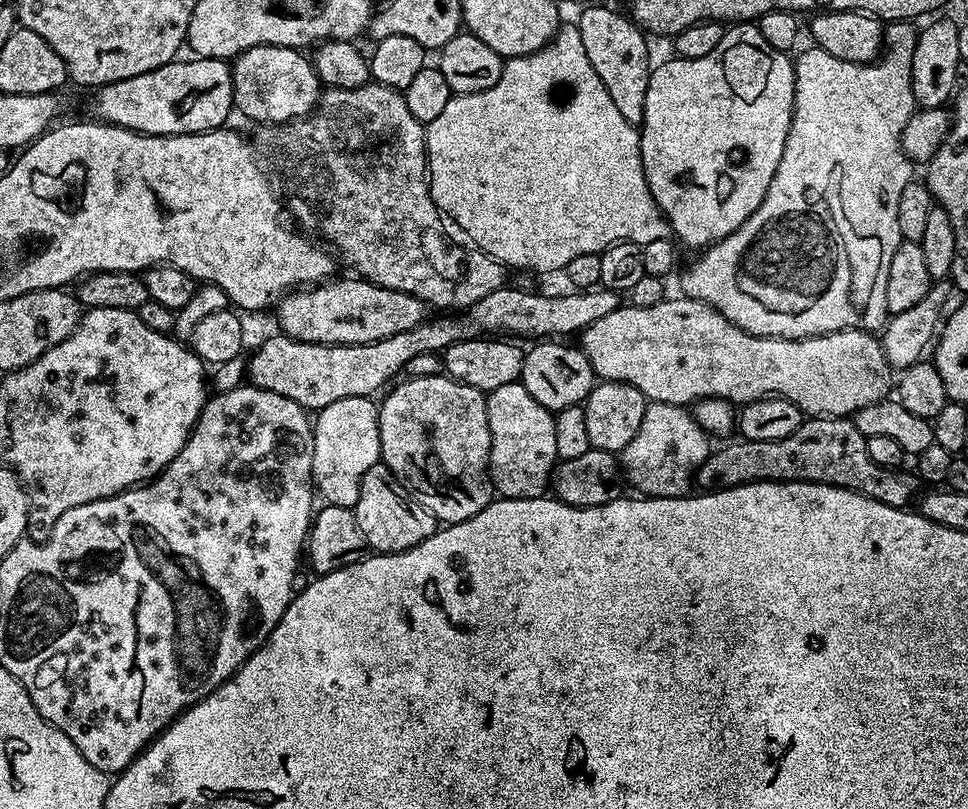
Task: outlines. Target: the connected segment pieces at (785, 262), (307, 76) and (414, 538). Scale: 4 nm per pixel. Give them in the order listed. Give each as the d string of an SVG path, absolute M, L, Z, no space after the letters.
M897 20L886 28L886 43L882 49L882 58L871 64L855 64L842 58L834 58L834 54L826 54L826 50L815 46L808 49L794 63L794 104L792 125L786 134L786 150L782 150L782 162L778 162L778 170L774 174L774 182L770 182L770 190L766 190L766 198L762 198L762 206L750 214L750 218L740 221L738 230L717 244L703 249L700 256L684 272L685 297L706 302L716 308L727 320L734 322L751 336L781 336L787 340L801 340L807 336L821 336L831 332L841 332L847 328L863 328L866 332L875 333L888 323L889 311L886 306L886 274L890 266L892 252L900 245L898 230L898 194L905 188L913 175L908 173L910 161L900 145L900 135L906 126L909 116L917 107L912 97L912 59L918 28L915 23Z
M254 46L231 61L232 103L237 113L257 120L260 126L284 124L307 116L320 99L322 83L311 59L303 51L282 46Z
M383 462L366 470L366 478L362 478L362 490L358 494L354 511L358 530L362 530L369 549L376 554L405 552L438 531L436 517L412 497L408 487Z

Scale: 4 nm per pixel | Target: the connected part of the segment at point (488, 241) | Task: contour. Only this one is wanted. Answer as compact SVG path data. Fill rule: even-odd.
M565 23L556 32L556 37L548 44L540 48L537 52L528 52L525 56L514 56L504 61L504 69L502 70L502 78L498 78L498 82L494 82L494 86L490 86L490 90L482 90L481 92L466 92L463 94L453 95L450 102L446 102L446 110L442 110L442 114L438 114L438 118L434 118L432 124L427 125L426 139L428 141L428 188L432 191L432 201L440 207L441 212L455 222L466 234L470 234L470 238L478 245L478 247L488 256L492 256L499 260L501 264L509 269L525 268L528 272L556 272L559 268L564 268L567 264L572 264L575 260L580 260L583 256L595 257L597 254L609 248L611 244L617 244L623 240L629 240L638 245L649 244L655 240L665 239L669 235L670 229L668 221L665 220L663 212L656 204L654 194L650 194L650 186L646 182L646 174L642 166L642 150L639 146L632 148L632 160L628 156L620 156L615 160L614 157L600 156L600 132L632 132L634 126L630 122L626 122L626 118L622 118L622 114L614 107L613 100L610 99L610 93L606 91L606 86L602 86L602 78L598 78L598 73L594 70L594 66L590 66L590 58L586 58L586 46L582 46L582 34L579 27L575 23Z

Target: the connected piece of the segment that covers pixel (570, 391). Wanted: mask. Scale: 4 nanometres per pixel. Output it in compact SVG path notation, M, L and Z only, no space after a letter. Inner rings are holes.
M536 342L533 344L536 345L532 349L529 347L525 351L519 378L519 383L523 384L526 390L530 390L530 398L534 398L534 402L538 402L553 414L561 412L562 409L569 408L575 404L583 405L594 387L594 373L583 348L579 346L571 348L568 345L571 343L568 342Z

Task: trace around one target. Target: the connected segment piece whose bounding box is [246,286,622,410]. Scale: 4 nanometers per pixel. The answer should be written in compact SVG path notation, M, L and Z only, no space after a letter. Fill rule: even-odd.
M505 286L486 294L486 298L474 302L469 308L445 315L448 316L445 320L436 320L433 324L425 322L414 326L414 330L402 330L402 334L376 340L373 344L311 344L283 334L275 334L276 336L270 337L269 340L262 341L260 349L252 357L247 357L246 376L251 387L282 394L282 398L298 402L305 410L319 410L330 406L330 402L338 402L351 396L372 398L387 380L392 379L400 370L402 372L416 356L442 354L450 346L463 340L479 340L485 334L508 334L504 333L508 331L517 332L520 336L536 336L532 338L575 337L594 326L598 318L606 318L606 314L614 314L614 310L621 307L622 300L617 293L609 288L593 288L593 292L564 292L561 296L547 296L544 292L527 292L524 288Z

